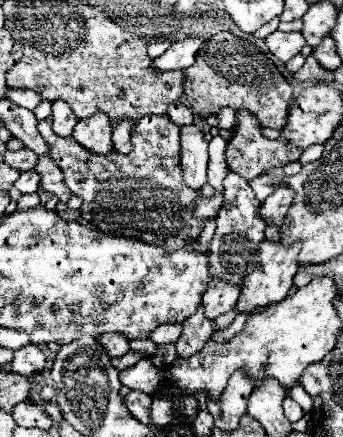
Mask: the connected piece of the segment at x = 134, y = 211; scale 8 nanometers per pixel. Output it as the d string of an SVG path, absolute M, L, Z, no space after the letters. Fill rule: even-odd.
M166 114L144 116L134 126L134 132L132 132L132 146L134 148L128 156L116 154L114 150L110 154L102 154L102 156L86 152L74 138L56 136L56 132L52 130L52 116L38 122L38 132L48 142L52 160L64 172L66 186L72 190L72 194L86 198L84 210L88 212L88 218L92 216L90 212L94 212L96 220L108 222L112 232L116 232L118 236L136 238L136 240L142 240L142 242L148 242L148 244L162 246L162 248L166 248L166 252L172 252L176 248L182 248L186 238L196 240L200 236L200 232L204 230L204 222L216 218L220 208L224 206L222 194L202 196L200 192L196 192L196 190L192 190L184 184L184 180L180 176L180 128Z

